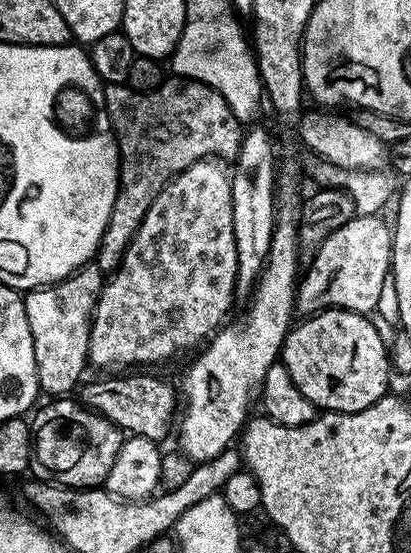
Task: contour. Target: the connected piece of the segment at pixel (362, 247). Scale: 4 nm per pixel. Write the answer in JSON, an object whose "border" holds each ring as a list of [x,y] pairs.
{"border":[[[377,214],[359,215],[329,235],[307,267],[296,287],[296,307],[303,316],[327,309],[373,312],[392,271],[391,228]]]}

